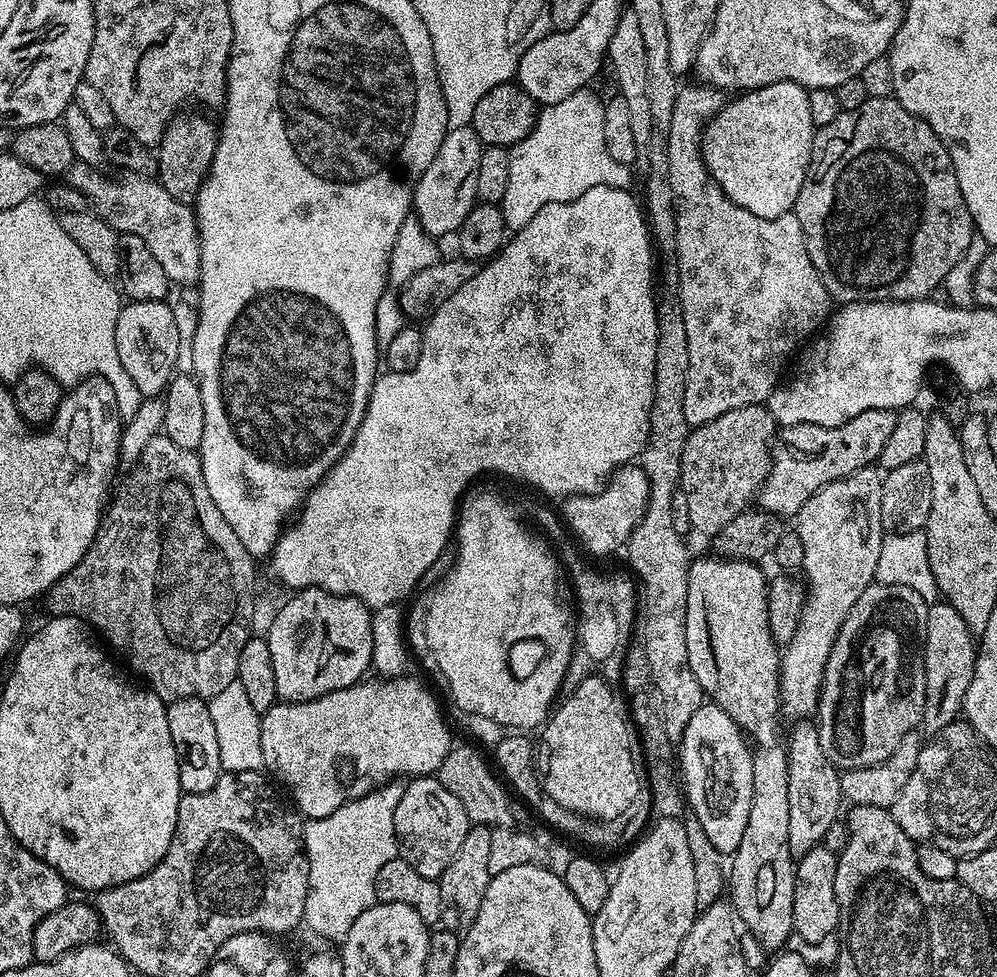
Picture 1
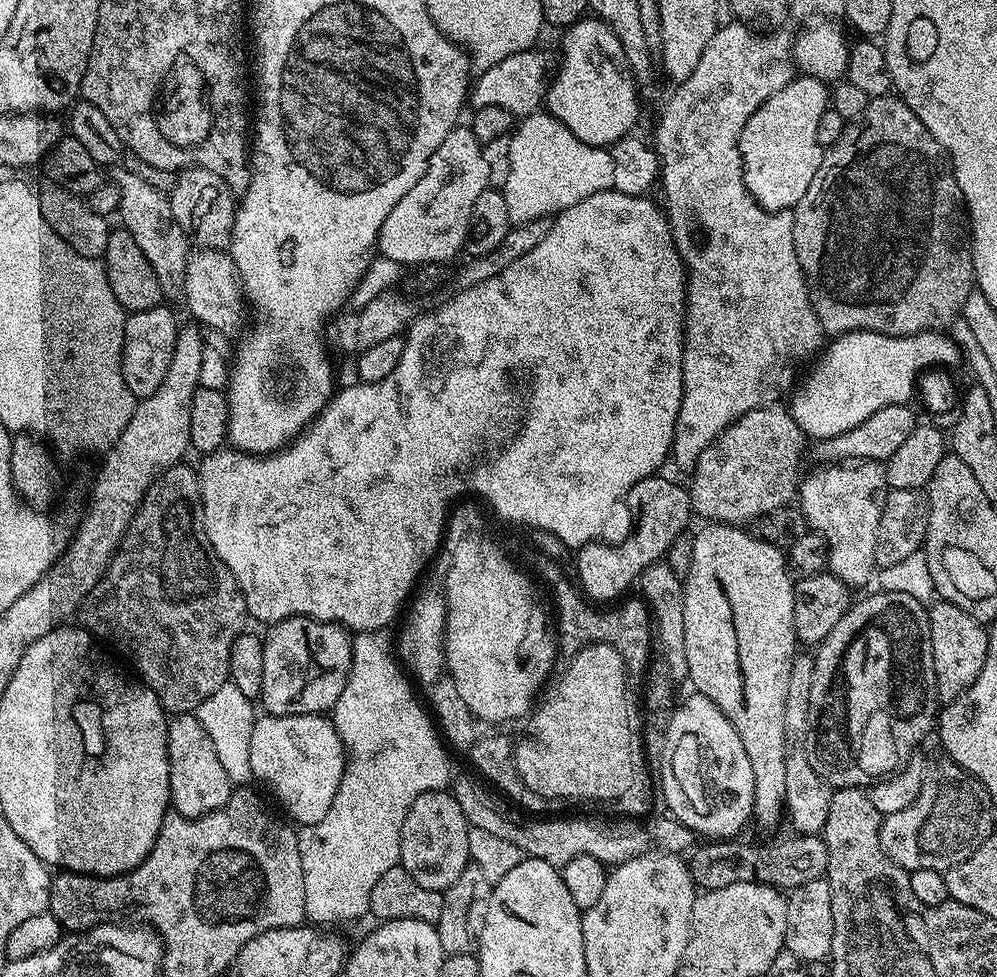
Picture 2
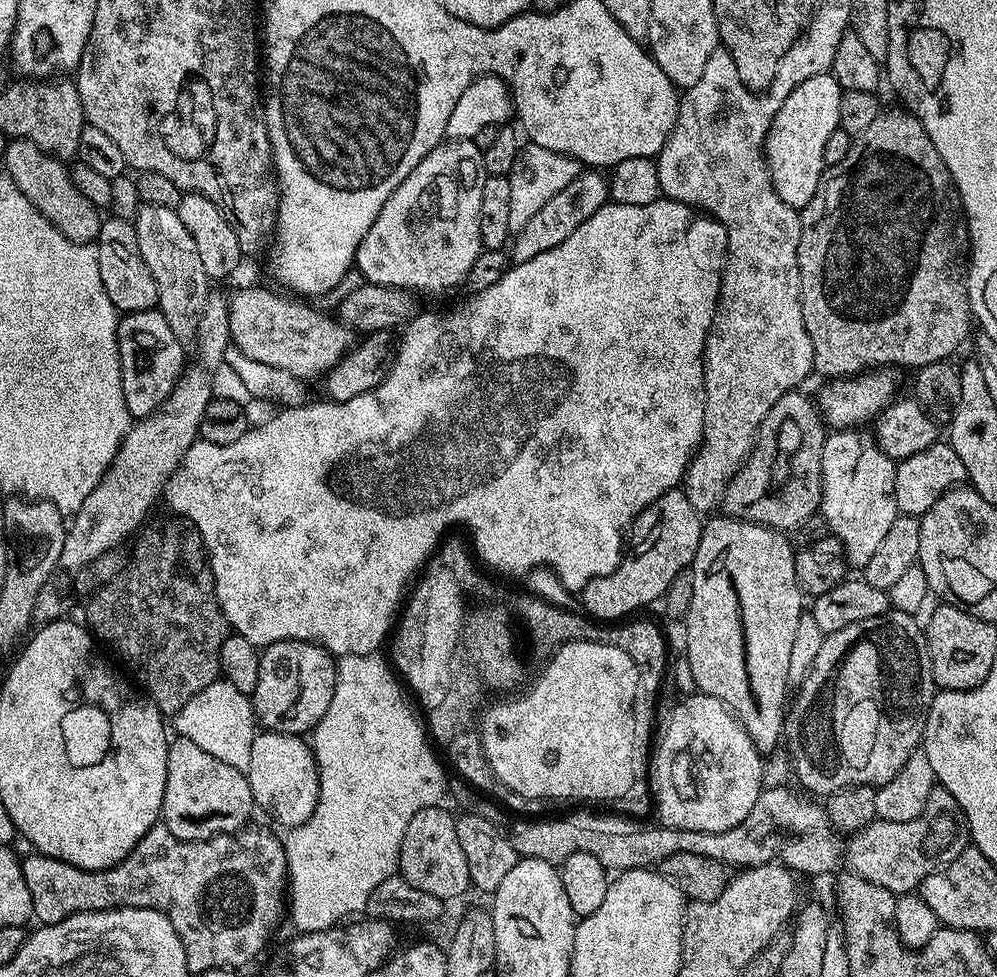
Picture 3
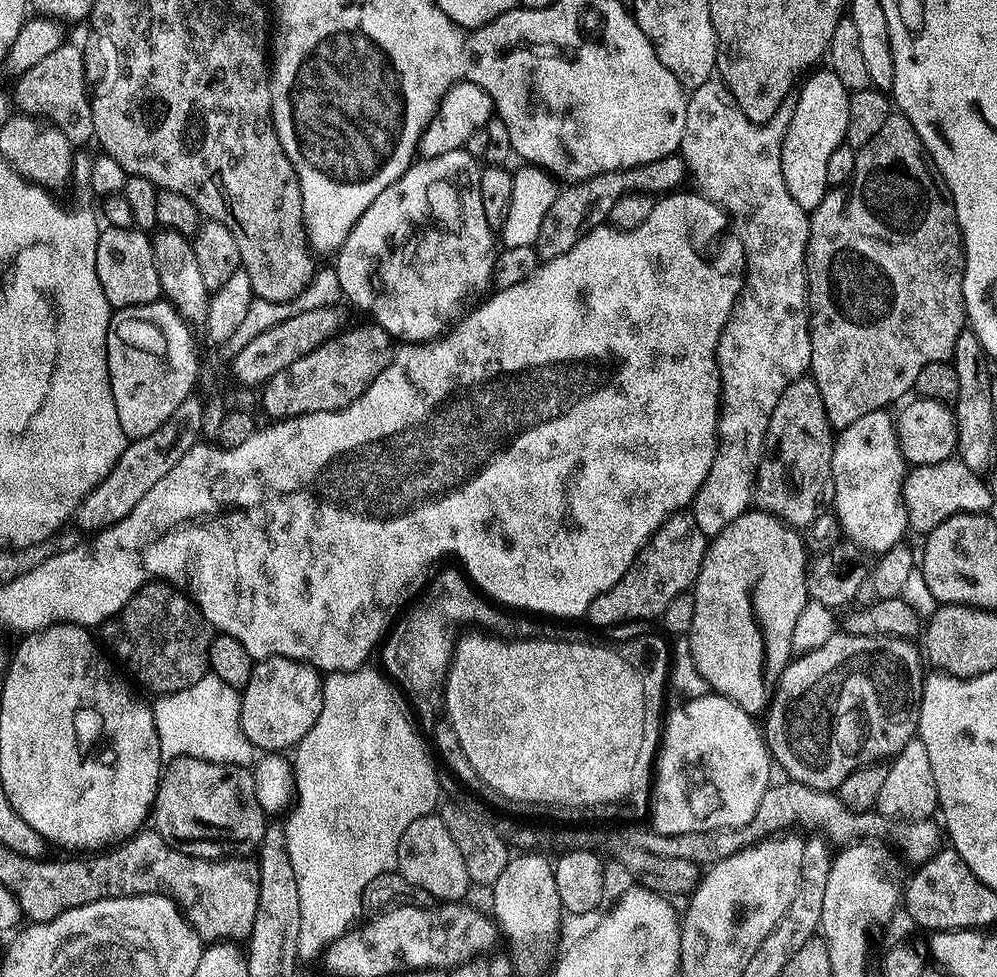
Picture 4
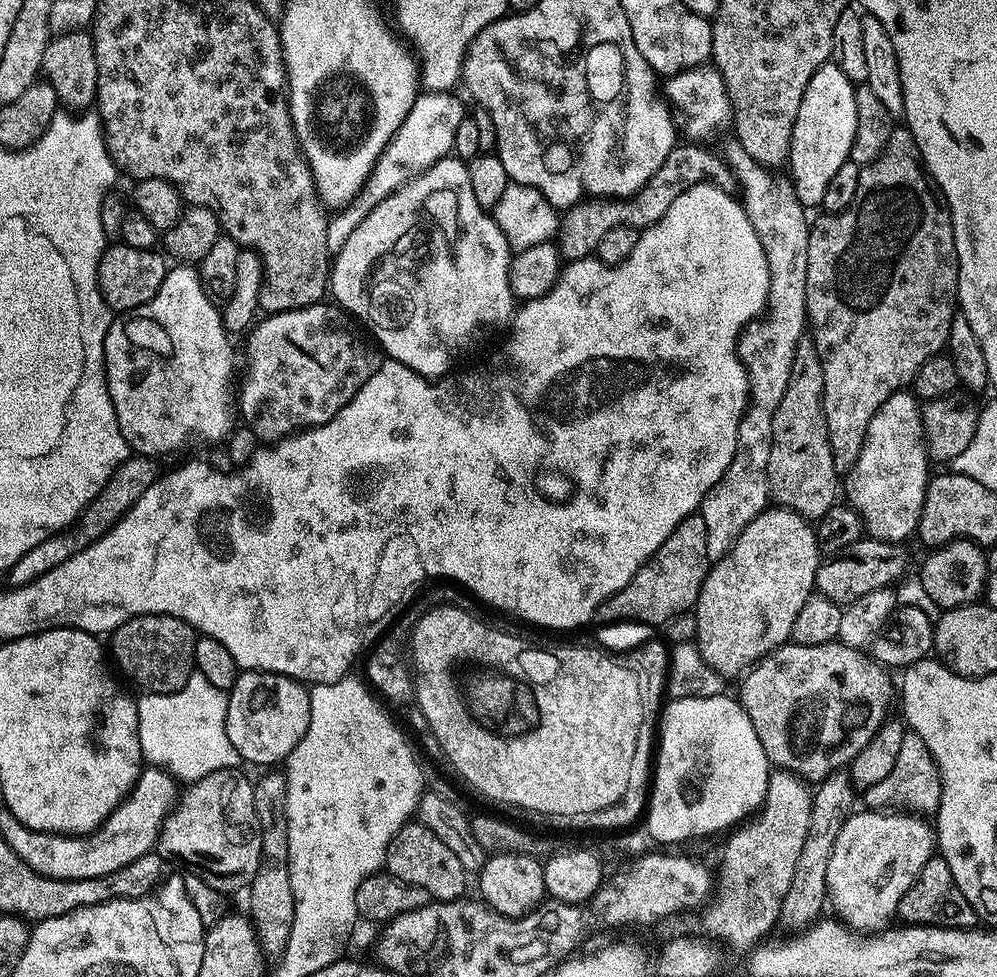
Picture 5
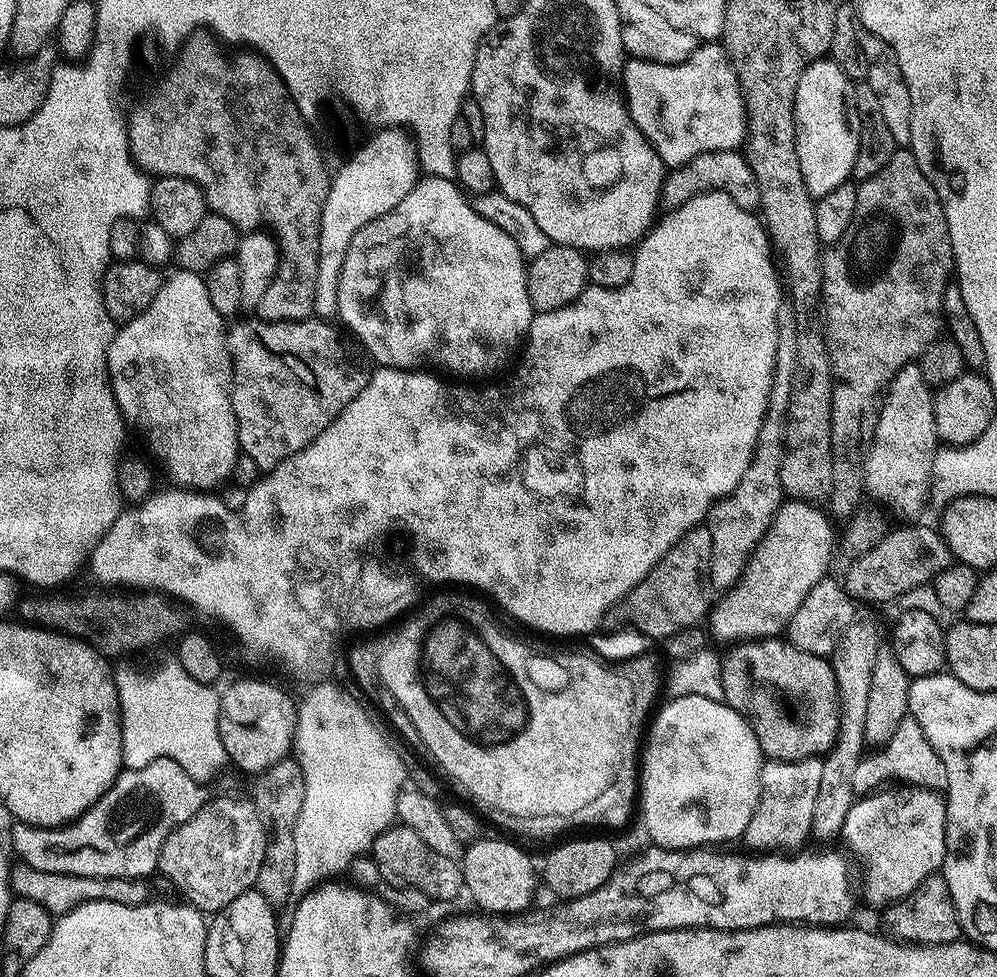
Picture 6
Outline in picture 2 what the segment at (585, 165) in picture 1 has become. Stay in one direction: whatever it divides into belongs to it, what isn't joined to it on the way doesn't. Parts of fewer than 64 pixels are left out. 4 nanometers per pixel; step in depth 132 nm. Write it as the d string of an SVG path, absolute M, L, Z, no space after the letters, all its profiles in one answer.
M541 110L523 117L515 125L511 138L510 174L506 174L502 191L506 198L506 211L510 213L510 222L514 226L555 217L556 213L565 212L570 206L582 202L582 198L590 198L590 194L606 192L612 188L614 166L611 151L582 142L564 123L555 120L547 111Z

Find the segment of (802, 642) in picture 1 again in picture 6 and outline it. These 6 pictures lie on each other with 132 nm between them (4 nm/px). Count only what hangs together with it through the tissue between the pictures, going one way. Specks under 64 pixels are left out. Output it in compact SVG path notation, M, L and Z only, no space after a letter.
M919 363L902 366L888 386L880 417L874 430L872 445L866 458L864 487L867 495L877 504L883 504L889 513L904 518L916 518L928 498L928 483L938 441L934 426L934 392L923 380Z

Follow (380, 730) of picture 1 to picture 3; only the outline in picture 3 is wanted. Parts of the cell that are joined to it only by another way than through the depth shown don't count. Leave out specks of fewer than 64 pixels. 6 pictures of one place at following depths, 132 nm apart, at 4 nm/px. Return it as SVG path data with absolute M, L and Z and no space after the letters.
M257 731L254 747L250 749L250 766L246 773L248 785L252 791L255 807L260 808L272 820L277 820L284 830L302 826L310 814L314 814L314 806L320 793L320 775L316 769L316 759L312 753L312 745L303 735L287 736L281 732Z

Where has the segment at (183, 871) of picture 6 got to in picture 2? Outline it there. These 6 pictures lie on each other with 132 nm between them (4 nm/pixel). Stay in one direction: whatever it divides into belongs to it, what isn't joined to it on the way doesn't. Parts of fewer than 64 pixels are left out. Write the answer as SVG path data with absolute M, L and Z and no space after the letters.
M176 714L168 722L168 773L170 774L171 807L191 820L210 814L232 796L234 785L226 774L226 766L218 762L218 750L210 742L210 734L195 714Z

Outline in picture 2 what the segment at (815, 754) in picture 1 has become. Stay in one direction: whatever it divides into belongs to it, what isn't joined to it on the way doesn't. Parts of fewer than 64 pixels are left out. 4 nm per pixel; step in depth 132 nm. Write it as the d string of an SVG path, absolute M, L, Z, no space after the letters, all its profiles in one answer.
M808 650L797 651L790 666L790 687L786 689L786 809L787 823L792 823L802 836L814 836L823 833L826 818L830 814L830 798L834 791L832 785L822 779L810 766L804 744L808 741L808 715L810 714L810 685L814 683L813 653Z

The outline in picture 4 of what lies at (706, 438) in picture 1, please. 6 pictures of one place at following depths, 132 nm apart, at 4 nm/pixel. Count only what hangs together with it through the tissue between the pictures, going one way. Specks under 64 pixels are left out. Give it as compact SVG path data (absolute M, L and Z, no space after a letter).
M811 375L800 376L778 398L764 443L764 456L756 475L755 503L797 530L807 528L820 512L832 504L834 474L832 446L834 430L828 425L822 394Z

